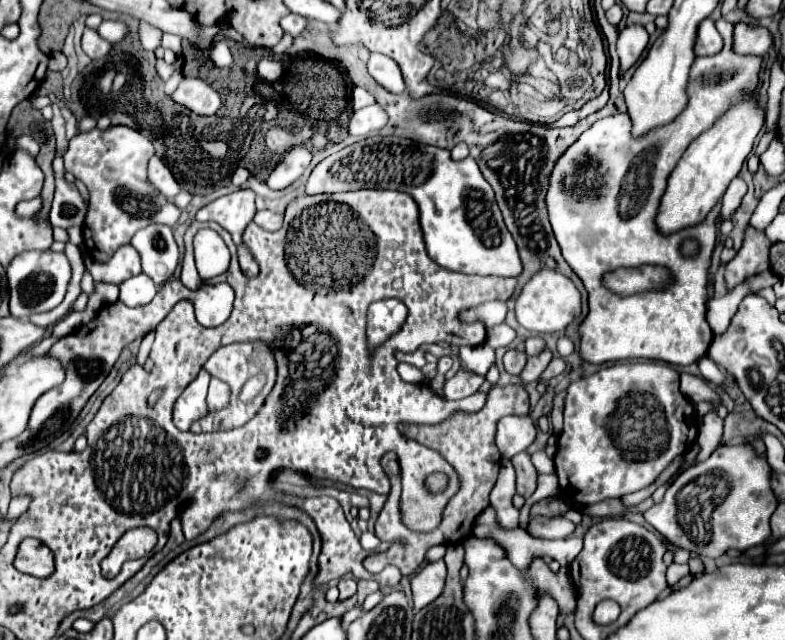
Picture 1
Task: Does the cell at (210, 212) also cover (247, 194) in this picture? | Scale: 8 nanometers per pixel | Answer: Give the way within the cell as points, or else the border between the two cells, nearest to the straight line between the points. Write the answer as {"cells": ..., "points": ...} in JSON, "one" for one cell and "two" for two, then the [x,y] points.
{"cells":"one","points":[[236,202],[244,194]]}

